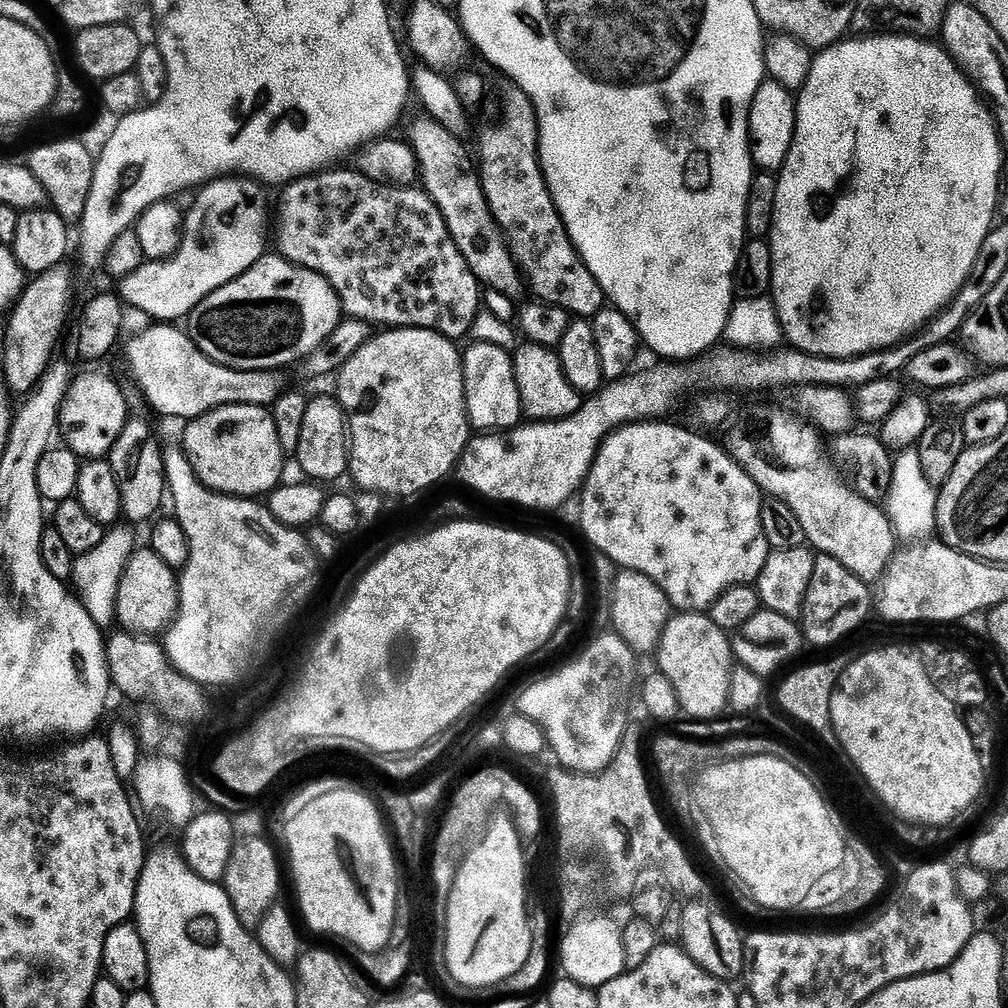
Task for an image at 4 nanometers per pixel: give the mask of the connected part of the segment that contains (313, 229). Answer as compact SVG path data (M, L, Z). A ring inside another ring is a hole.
M329 170L317 172L314 176L304 176L301 180L293 180L292 183L283 185L280 196L280 205L274 208L274 228L276 224L276 248L275 251L290 263L298 265L299 268L309 268L316 272L338 294L341 309L349 317L362 319L373 326L387 326L393 328L428 328L431 332L442 334L446 339L460 342L472 331L475 318L482 309L482 285L480 279L472 273L466 258L462 258L462 250L454 242L450 230L444 221L444 215L440 207L429 198L428 193L417 190L415 187L397 187L390 184L381 184L372 181L357 170L351 172L340 172L344 170Z

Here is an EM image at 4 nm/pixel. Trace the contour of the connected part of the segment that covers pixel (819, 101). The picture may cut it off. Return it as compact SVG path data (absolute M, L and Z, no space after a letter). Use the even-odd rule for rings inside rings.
M880 34L877 40L852 40L845 38L839 44L832 45L831 48L823 49L813 59L812 69L806 78L803 88L798 93L796 101L796 129L794 130L794 142L786 154L786 162L780 167L776 176L776 197L774 198L774 222L770 233L770 243L772 245L772 291L770 299L776 306L776 313L780 318L780 330L783 339L791 347L797 348L799 352L814 354L815 356L829 356L845 360L851 356L861 356L867 352L877 352L883 348L893 348L894 345L902 340L907 340L916 332L919 332L928 321L932 320L937 314L951 302L958 294L958 290L964 287L966 278L974 266L974 258L982 250L982 242L986 242L988 233L994 227L996 216L996 203L1000 200L1000 166L1002 164L1002 145L1000 143L1000 133L996 131L996 122L992 119L991 111L982 99L975 86L969 82L968 77L961 72L955 62L948 54L947 48L936 42L929 42L924 38L915 36L901 36L899 34Z

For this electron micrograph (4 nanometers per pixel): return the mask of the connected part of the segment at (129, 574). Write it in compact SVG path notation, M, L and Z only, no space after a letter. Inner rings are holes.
M137 550L122 574L116 603L116 619L121 629L133 634L163 633L171 625L180 607L180 585L177 573L158 554Z

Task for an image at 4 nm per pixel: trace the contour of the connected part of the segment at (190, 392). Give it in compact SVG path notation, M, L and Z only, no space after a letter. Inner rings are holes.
M156 322L153 328L145 330L141 336L136 336L128 344L128 364L132 367L130 376L136 380L142 394L148 401L153 413L161 412L164 416L177 416L181 422L196 420L202 414L212 412L222 406L231 404L245 404L268 408L279 396L286 391L284 385L285 373L280 370L234 370L214 362L193 342L183 327L173 326L168 322Z

